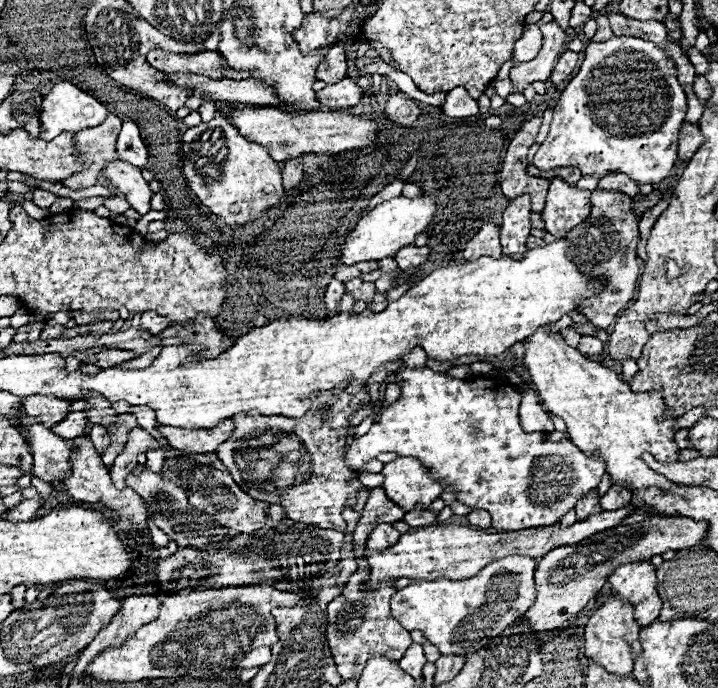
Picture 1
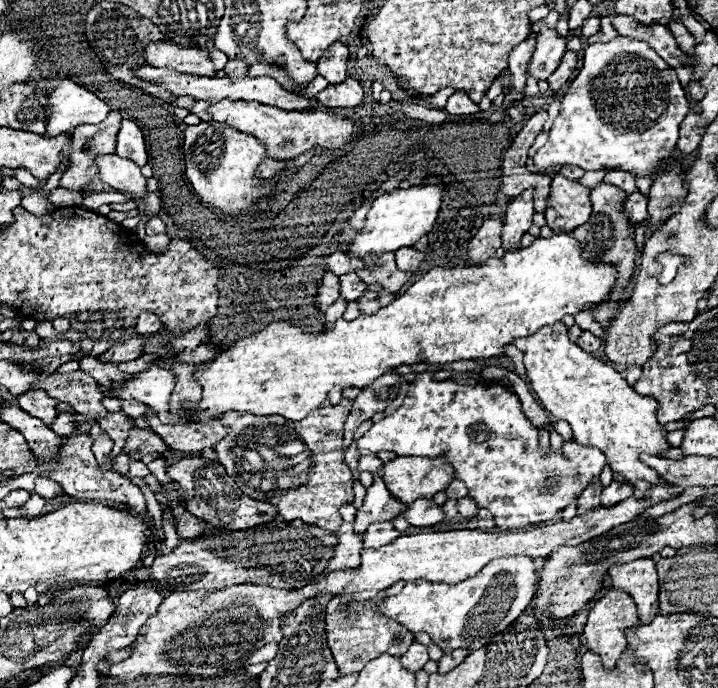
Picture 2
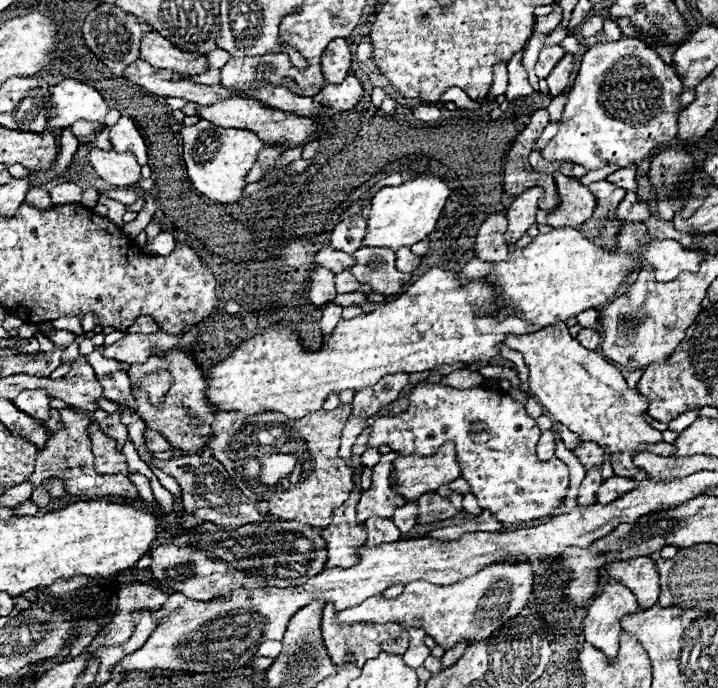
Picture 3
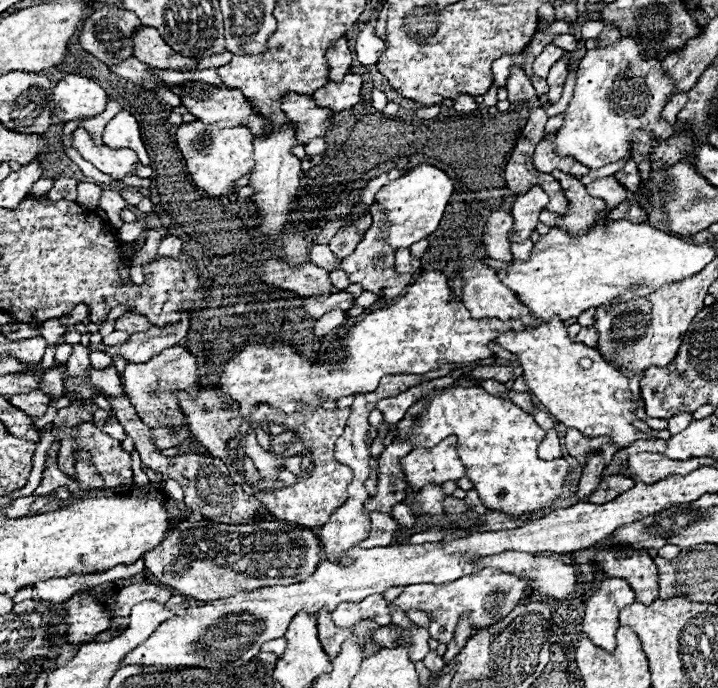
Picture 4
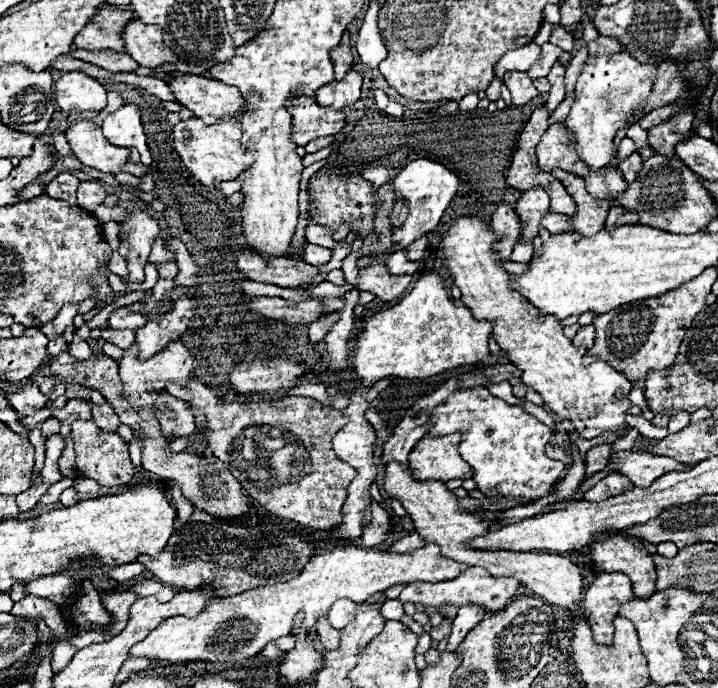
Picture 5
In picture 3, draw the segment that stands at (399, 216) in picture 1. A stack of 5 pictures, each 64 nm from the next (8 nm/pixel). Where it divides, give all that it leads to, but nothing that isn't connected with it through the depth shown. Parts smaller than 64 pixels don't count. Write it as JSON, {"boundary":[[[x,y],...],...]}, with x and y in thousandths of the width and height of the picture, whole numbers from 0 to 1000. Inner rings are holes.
{"boundary":[[[588,250],[579,259],[560,265],[557,270],[538,270],[526,276],[524,285],[518,288],[515,320],[504,355],[554,363],[560,358],[574,358],[591,349],[596,340],[604,337],[604,328],[624,285],[627,285],[624,267],[610,253],[602,250]]]}

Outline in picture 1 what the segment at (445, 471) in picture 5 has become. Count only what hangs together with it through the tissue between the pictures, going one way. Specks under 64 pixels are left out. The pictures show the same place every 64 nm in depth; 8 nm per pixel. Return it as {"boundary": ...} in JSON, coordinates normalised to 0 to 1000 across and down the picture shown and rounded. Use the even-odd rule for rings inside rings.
{"boundary":[[[552,666],[549,672],[535,674],[535,712],[543,727],[560,735],[565,744],[579,733],[596,738],[616,715],[618,703],[602,695],[602,686],[577,666]]]}

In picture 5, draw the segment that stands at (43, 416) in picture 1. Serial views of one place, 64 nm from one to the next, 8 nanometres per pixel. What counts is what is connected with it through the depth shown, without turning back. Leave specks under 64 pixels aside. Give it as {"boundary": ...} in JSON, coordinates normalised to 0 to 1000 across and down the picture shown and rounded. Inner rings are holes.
{"boundary":[[[45,552],[33,555],[33,561],[25,570],[11,570],[8,578],[11,578],[11,584],[17,587],[17,593],[28,605],[42,605],[50,596],[61,593],[64,584],[67,584],[67,578],[56,570],[56,564]]]}

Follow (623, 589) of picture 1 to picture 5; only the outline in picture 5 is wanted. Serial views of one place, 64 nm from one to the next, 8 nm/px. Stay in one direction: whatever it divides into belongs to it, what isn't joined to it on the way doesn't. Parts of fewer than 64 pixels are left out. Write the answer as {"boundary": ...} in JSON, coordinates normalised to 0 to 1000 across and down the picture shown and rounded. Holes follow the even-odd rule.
{"boundary":[[[866,773],[827,776],[827,785],[822,788],[822,811],[838,831],[869,831],[872,837],[877,837],[886,869],[903,869],[914,858],[914,826],[908,808],[889,782],[877,782]]]}

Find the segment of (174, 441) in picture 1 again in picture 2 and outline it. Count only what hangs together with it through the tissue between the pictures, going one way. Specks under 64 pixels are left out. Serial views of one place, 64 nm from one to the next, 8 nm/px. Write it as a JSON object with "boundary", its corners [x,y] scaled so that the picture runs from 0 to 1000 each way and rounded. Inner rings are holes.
{"boundary":[[[206,593],[206,616],[209,622],[226,634],[226,640],[240,651],[240,654],[253,654],[253,657],[281,657],[284,651],[298,651],[304,640],[315,634],[315,619],[304,610],[292,616],[270,613],[265,608],[248,608],[242,616],[226,616],[220,610],[220,602]]]}

